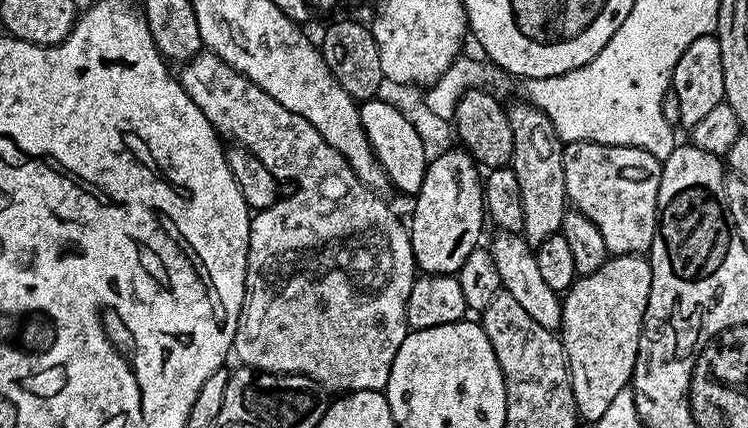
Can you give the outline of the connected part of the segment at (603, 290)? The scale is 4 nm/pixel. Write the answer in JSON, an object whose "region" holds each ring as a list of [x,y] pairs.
{"region":[[[643,255],[612,256],[600,269],[581,276],[563,293],[562,303],[568,318],[643,318],[650,298],[652,265]]]}

